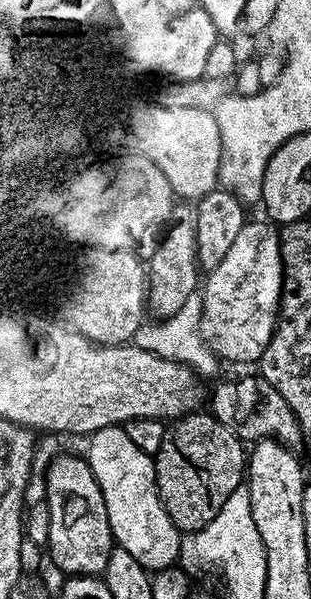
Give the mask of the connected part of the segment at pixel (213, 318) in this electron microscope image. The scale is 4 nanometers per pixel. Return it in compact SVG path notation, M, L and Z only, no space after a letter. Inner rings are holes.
M251 217L251 219L244 219L236 223L231 222L227 226L224 235L220 235L220 243L214 245L214 250L204 267L204 271L198 274L196 288L198 294L199 327L202 329L203 339L219 354L231 353L234 357L257 358L258 354L262 353L264 347L268 345L268 339L274 333L274 324L278 321L278 295L280 290L278 288L278 233L275 226L257 217Z

